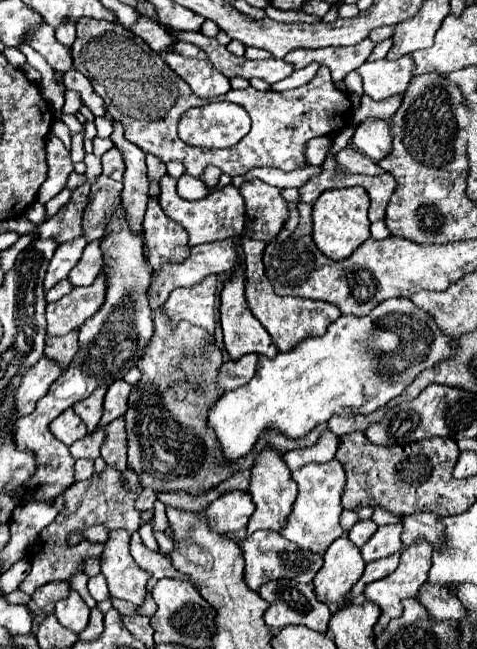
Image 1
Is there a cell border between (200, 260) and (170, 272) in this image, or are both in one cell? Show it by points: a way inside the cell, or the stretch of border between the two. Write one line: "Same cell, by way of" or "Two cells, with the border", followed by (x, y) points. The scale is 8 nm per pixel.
Same cell, by way of (185, 269)

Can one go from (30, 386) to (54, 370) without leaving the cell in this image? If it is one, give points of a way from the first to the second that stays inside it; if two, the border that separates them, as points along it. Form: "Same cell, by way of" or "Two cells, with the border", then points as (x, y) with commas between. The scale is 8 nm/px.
Same cell, by way of (36, 387)

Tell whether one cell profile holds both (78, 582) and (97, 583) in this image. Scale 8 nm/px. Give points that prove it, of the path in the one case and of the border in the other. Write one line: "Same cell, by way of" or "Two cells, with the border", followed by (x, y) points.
Two cells, with the border (90, 578), (88, 582), (89, 593), (91, 594), (91, 597), (93, 597), (93, 599), (97, 601), (97, 603)

